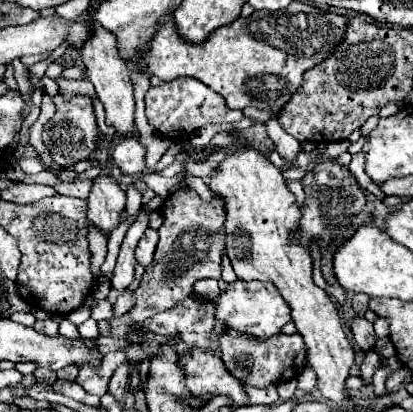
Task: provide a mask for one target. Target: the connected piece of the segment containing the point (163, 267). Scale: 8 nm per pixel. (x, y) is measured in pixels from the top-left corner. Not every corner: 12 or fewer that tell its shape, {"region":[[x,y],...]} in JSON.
{"region":[[190,186],[162,206],[132,322],[220,278],[226,208]]}

